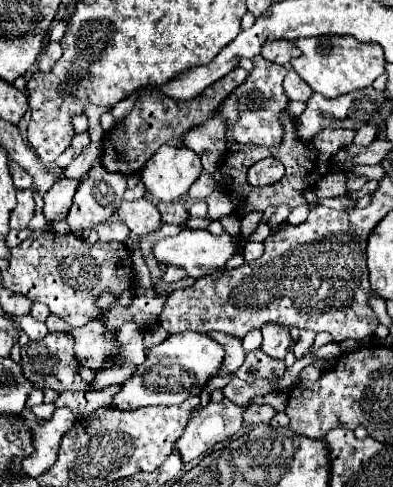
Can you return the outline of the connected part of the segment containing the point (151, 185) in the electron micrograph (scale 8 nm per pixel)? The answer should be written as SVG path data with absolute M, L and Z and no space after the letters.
M162 146L142 168L146 192L156 200L174 202L190 190L202 172L200 156L190 148Z

